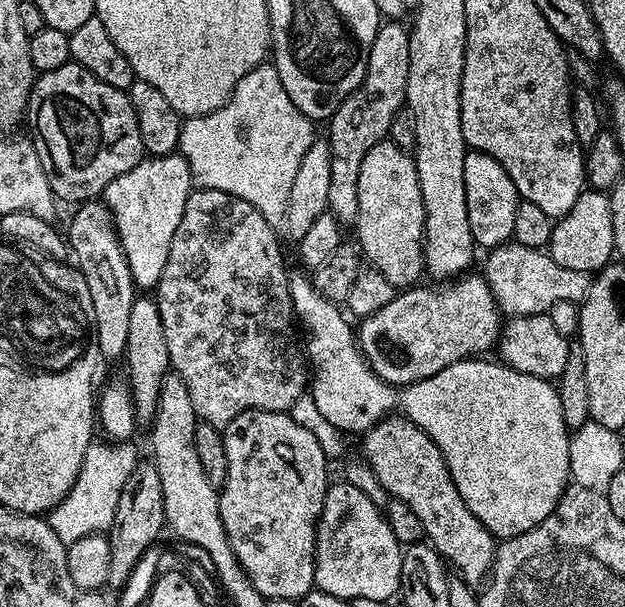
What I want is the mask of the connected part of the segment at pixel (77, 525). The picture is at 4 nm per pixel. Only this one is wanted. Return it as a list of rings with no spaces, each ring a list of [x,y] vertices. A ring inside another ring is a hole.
[[[93,443],[87,448],[77,483],[73,483],[69,495],[65,495],[49,514],[53,531],[57,531],[57,539],[61,539],[63,545],[69,546],[86,536],[106,534],[110,530],[113,515],[117,515],[117,503],[121,500],[121,487],[125,487],[125,479],[141,460],[131,443],[102,444]]]

